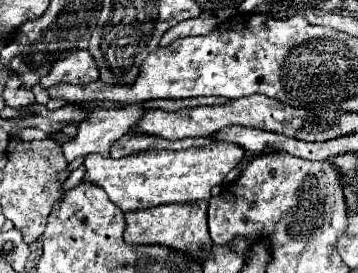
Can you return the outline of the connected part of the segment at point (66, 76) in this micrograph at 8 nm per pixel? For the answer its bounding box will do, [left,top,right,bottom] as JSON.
[40,50,98,88]

